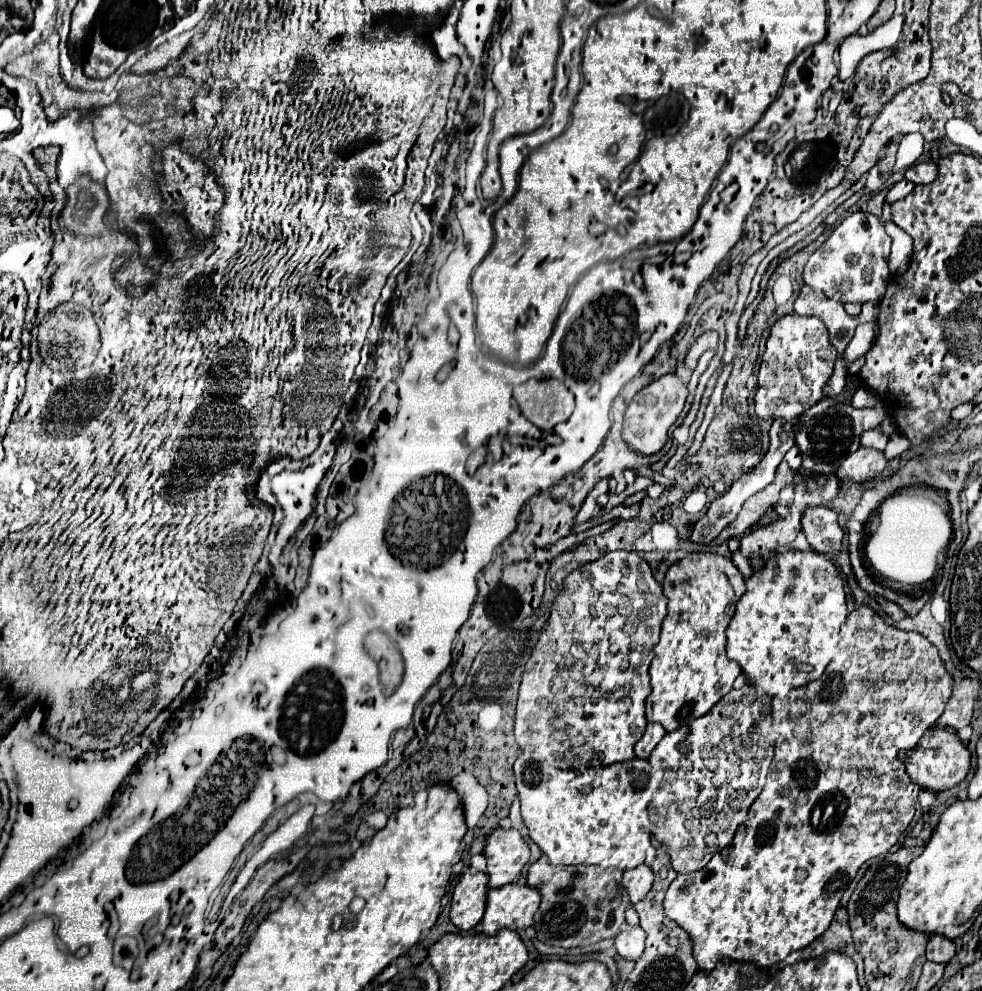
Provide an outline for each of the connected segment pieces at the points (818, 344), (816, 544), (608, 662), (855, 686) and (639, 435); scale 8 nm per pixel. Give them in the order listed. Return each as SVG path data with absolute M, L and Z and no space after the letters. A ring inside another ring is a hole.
M786 314L782 316L770 330L770 336L766 340L766 350L760 362L758 370L758 390L754 396L754 414L760 420L784 420L784 424L794 422L800 414L804 414L808 408L818 404L822 396L822 388L826 386L826 380L830 380L830 372L834 372L834 344L830 344L830 334L826 332L826 324L818 320L816 316L798 316L798 314Z
M828 506L808 507L802 514L802 532L816 552L836 560L842 550L844 532L838 524L838 512Z
M626 550L608 552L600 560L582 564L582 568L576 568L574 572L570 572L570 576L566 576L566 580L564 580L562 592L556 596L556 600L552 604L550 618L546 620L546 624L540 632L538 644L534 646L534 650L526 662L526 670L524 670L522 684L520 684L518 706L516 706L516 724L514 724L518 746L524 746L524 750L532 752L536 760L554 760L554 756L562 756L562 750L572 750L574 754L578 754L578 760L582 764L592 764L594 767L597 764L609 766L634 758L634 744L642 738L642 732L648 724L648 720L646 720L646 698L650 696L648 666L650 666L650 658L652 658L652 646L660 638L660 628L666 618L666 606L668 606L668 600L664 596L662 584L654 578L654 572L648 566L648 562L644 558L640 558L638 552L634 552L634 550L632 552L626 552ZM578 672L584 672L584 678L578 678Z
M866 604L856 608L850 614L848 612L844 626L840 626L838 654L832 658L832 662L828 664L822 678L818 678L816 682L810 682L798 690L792 690L786 696L786 700L780 698L780 700L772 702L774 730L780 736L776 740L776 754L774 754L774 760L772 760L772 766L770 766L770 772L766 778L766 786L764 786L762 794L758 796L758 800L750 806L748 818L738 826L738 832L734 834L732 842L726 848L722 848L720 852L716 852L714 858L702 870L690 872L690 874L678 874L666 892L666 900L664 900L666 916L676 920L676 924L684 926L684 930L692 936L694 958L696 958L700 970L710 972L720 958L756 962L762 968L774 966L780 960L784 960L790 952L806 948L812 940L816 940L818 936L822 936L828 930L828 926L836 914L836 908L842 900L842 892L848 888L848 882L852 882L858 868L866 860L888 852L898 842L898 838L906 832L906 828L910 826L910 822L914 818L920 786L910 780L904 766L890 766L890 764L898 762L900 750L914 748L920 742L920 738L924 736L924 732L934 728L934 724L938 722L938 718L942 716L942 712L950 700L952 688L954 688L954 676L946 670L946 664L938 656L938 648L934 648L934 644L930 644L930 640L926 640L922 634L896 630L894 626L888 626L884 622L884 618L878 616L876 610Z
M666 374L658 380L654 380L652 384L648 384L646 388L642 388L632 398L632 402L624 414L626 426L622 430L622 438L626 440L626 444L630 444L634 448L634 452L642 454L642 456L652 456L652 454L660 452L668 440L668 428L676 422L678 414L684 408L686 396L688 396L686 384L680 382L674 374Z

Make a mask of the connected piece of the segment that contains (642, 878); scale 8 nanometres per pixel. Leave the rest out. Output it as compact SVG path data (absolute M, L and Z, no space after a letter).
M640 864L634 870L626 870L624 878L622 878L622 886L628 890L630 894L630 902L638 902L646 896L646 892L650 892L654 882L654 870L646 864Z

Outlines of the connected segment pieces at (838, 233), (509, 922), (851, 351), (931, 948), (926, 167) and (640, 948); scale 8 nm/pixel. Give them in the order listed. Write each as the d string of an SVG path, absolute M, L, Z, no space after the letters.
M854 212L810 256L804 268L804 282L814 290L824 292L826 296L838 298L840 302L878 302L884 296L890 278L890 246L892 238L886 234L878 216L868 212Z
M506 884L502 888L492 888L488 892L488 900L486 900L486 912L482 918L482 930L486 934L496 934L500 928L528 928L534 922L534 912L538 910L542 896L536 888L528 886L528 884Z
M870 322L870 324L860 324L856 328L856 334L854 338L850 340L850 344L846 346L844 350L844 362L846 366L850 366L854 360L858 360L860 356L864 356L872 344L874 344L874 338L876 338L876 322Z
M932 936L930 942L928 942L928 948L926 948L926 958L932 960L932 962L944 962L948 964L950 958L954 956L956 952L956 946L950 938L946 936Z
M920 162L920 164L910 166L904 172L906 180L910 180L914 184L928 184L928 182L932 182L936 178L936 174L938 174L938 166L934 162Z
M624 926L620 930L620 934L616 936L616 942L614 942L614 948L616 952L622 956L622 958L628 958L628 960L634 960L638 958L642 952L644 952L644 942L646 940L646 932L642 932L642 926Z

